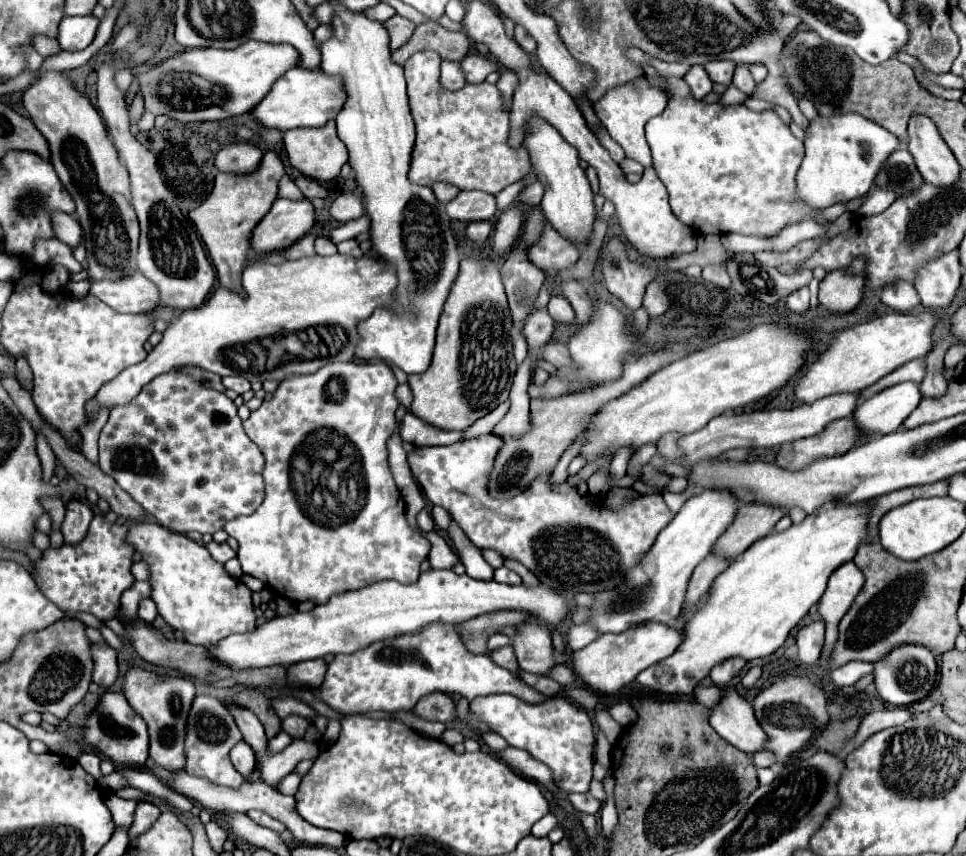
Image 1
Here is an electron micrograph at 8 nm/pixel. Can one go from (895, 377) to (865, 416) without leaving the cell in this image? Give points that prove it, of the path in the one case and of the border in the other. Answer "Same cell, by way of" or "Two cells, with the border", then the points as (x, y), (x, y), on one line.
Two cells, with the border (860, 402), (867, 400), (875, 393), (884, 390), (884, 388), (895, 386), (900, 382), (912, 381), (919, 383)

